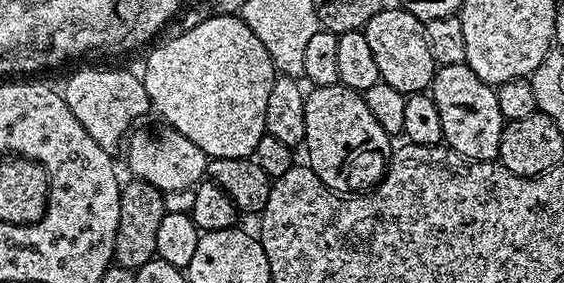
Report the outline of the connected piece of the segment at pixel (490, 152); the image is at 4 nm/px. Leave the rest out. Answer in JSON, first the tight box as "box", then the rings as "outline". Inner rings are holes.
{"box":[428,62,504,162],"outline":[[[461,62],[437,67],[428,93],[440,112],[442,136],[449,149],[455,150],[461,158],[468,158],[471,162],[497,159],[504,119],[495,87],[480,80],[480,76],[476,76],[470,66]]]}

